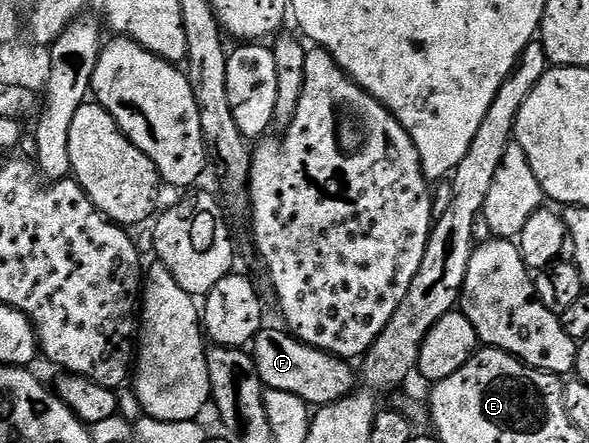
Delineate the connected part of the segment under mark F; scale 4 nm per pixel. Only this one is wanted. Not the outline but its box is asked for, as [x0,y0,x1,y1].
[252,327,356,407]

